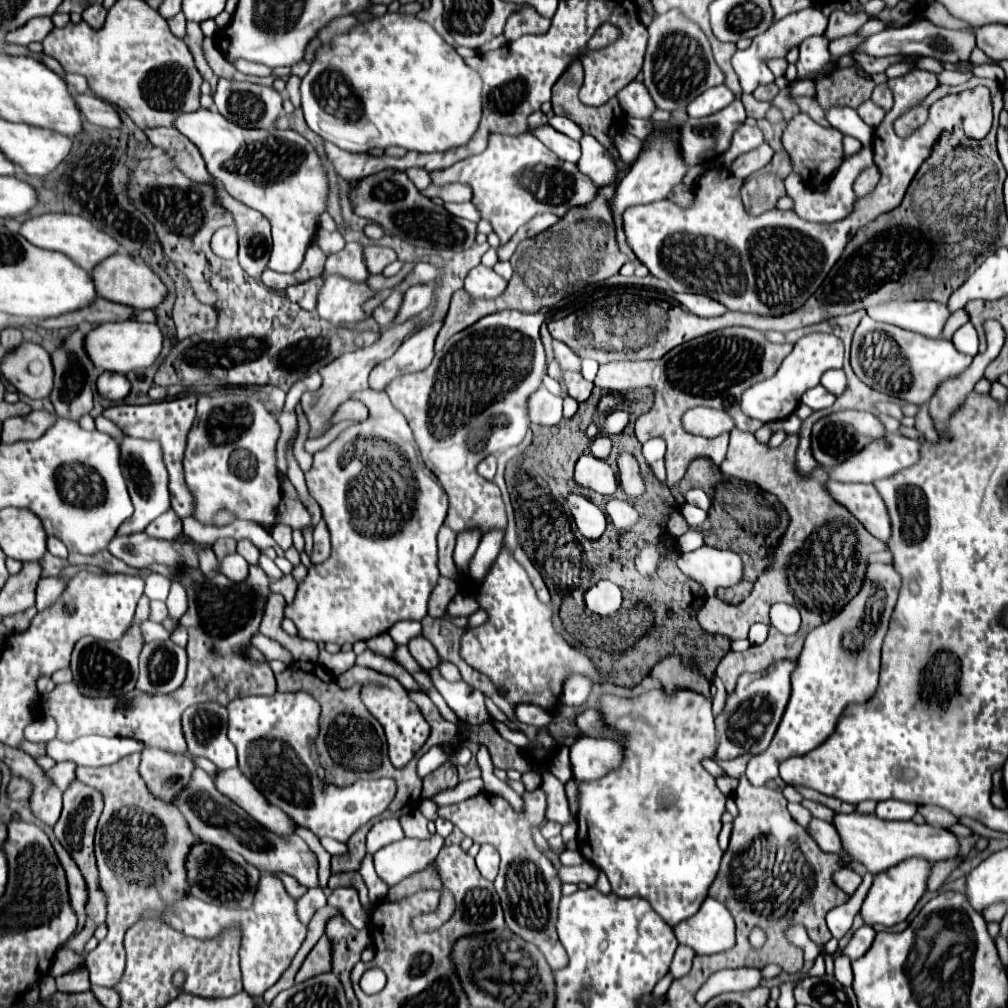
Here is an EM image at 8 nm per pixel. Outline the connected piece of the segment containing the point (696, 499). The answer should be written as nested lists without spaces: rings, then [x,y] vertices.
[[[693,488],[693,490],[689,490],[687,492],[687,496],[685,496],[685,500],[687,502],[691,502],[691,504],[695,504],[695,506],[699,506],[701,510],[705,510],[705,512],[709,512],[711,510],[711,498],[703,492],[703,490],[699,490],[699,488]]]

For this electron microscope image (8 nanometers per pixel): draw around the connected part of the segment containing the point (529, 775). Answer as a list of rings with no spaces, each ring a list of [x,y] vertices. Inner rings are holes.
[[[529,770],[529,772],[525,772],[525,774],[523,774],[521,782],[525,784],[527,792],[533,792],[533,790],[537,790],[537,788],[541,786],[541,774],[539,774],[539,772],[535,772],[535,770]]]

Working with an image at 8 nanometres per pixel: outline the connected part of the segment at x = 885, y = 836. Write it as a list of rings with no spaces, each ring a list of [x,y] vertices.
[[[837,814],[835,828],[839,830],[841,842],[845,850],[859,860],[871,874],[879,874],[881,870],[889,870],[909,858],[923,858],[929,864],[939,860],[953,860],[959,858],[959,840],[953,832],[929,826],[929,824],[915,824],[915,822],[879,822],[873,814]]]

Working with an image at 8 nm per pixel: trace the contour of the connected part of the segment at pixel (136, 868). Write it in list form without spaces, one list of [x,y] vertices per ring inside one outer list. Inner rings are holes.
[[[129,754],[111,766],[77,768],[77,778],[101,790],[105,800],[95,836],[95,856],[101,886],[107,894],[109,932],[99,946],[87,954],[87,968],[91,984],[95,986],[113,986],[119,980],[119,974],[123,974],[123,934],[139,920],[139,914],[143,910],[163,910],[187,894],[183,854],[187,854],[193,834],[187,820],[175,806],[167,806],[165,802],[151,798],[137,772],[139,760],[141,754]]]

